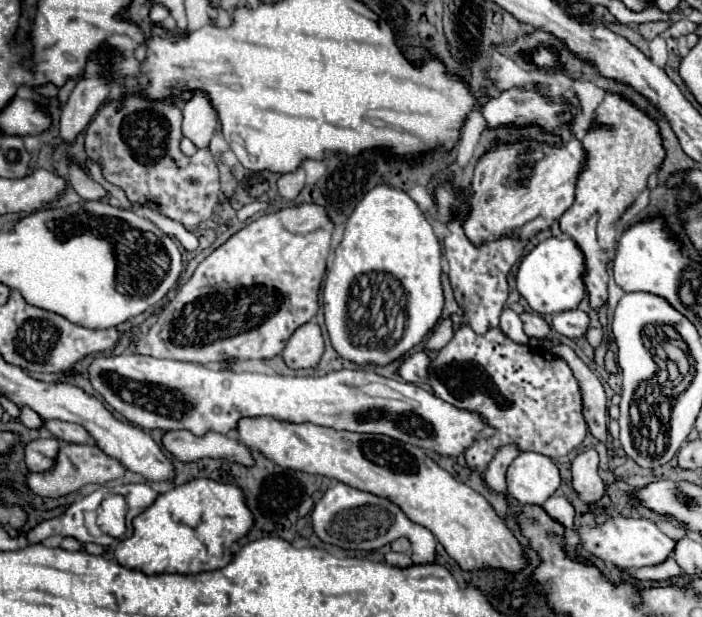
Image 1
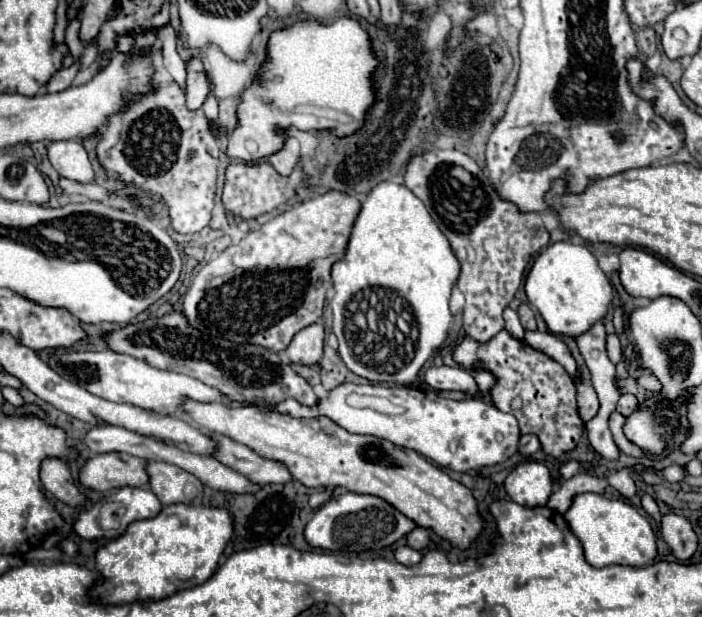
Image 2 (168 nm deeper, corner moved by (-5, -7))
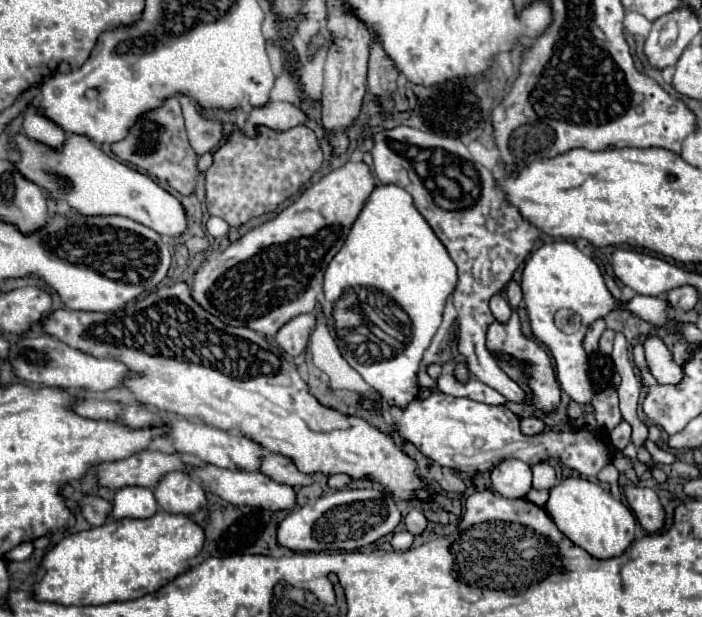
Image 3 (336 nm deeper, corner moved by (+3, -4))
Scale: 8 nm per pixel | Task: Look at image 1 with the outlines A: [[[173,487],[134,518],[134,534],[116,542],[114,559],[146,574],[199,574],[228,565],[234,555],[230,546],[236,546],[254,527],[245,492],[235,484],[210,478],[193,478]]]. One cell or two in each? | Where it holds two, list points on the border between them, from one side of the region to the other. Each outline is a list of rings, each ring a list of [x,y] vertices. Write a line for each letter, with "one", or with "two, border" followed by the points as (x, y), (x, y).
A: one

